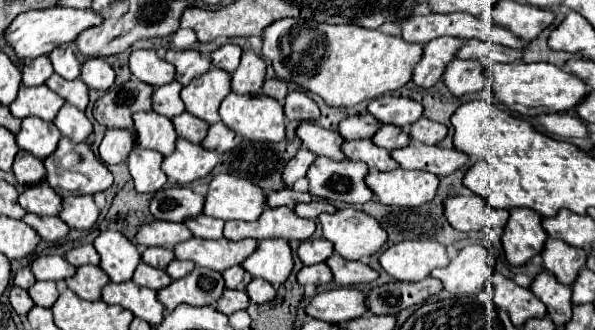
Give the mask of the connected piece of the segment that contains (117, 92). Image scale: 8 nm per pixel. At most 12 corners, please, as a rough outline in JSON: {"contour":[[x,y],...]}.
{"contour":[[132,79],[106,91],[94,119],[132,129],[132,115],[152,111],[154,87]]}

